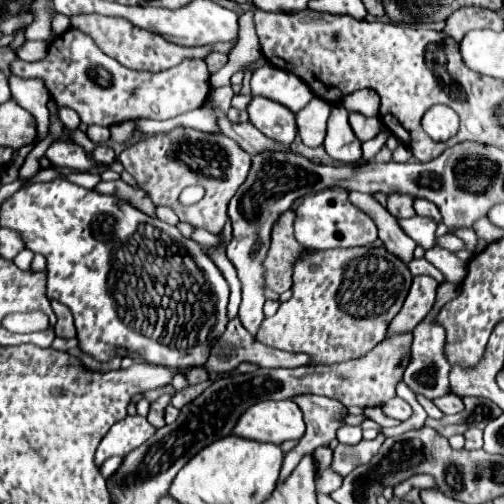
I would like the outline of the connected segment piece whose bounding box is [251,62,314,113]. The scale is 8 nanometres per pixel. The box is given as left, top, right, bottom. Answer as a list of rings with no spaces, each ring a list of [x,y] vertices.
[[[269,62],[267,66],[261,66],[253,72],[251,92],[253,96],[271,98],[294,113],[304,108],[314,96],[313,91],[300,78],[271,66]]]

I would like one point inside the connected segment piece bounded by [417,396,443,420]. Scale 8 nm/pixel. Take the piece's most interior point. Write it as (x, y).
(432, 411)

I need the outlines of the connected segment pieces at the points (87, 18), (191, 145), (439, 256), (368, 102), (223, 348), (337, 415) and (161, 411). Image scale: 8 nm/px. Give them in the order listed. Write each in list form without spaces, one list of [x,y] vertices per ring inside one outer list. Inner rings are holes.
[[[97,14],[71,16],[71,26],[81,30],[81,32],[85,32],[87,36],[91,36],[95,40],[95,44],[107,56],[115,58],[123,66],[129,66],[133,70],[149,70],[149,72],[161,72],[161,70],[173,68],[181,60],[195,60],[195,58],[205,60],[205,56],[209,56],[209,52],[225,52],[225,54],[229,54],[231,48],[237,44],[237,40],[231,40],[231,42],[217,42],[217,44],[211,44],[211,46],[185,48],[185,46],[171,44],[171,42],[163,40],[161,36],[157,36],[157,34],[153,34],[149,30],[141,30],[141,28],[133,26],[131,22],[127,22],[123,18],[107,18],[107,16],[97,16]]]
[[[191,128],[173,130],[171,136],[143,134],[139,142],[123,150],[119,160],[125,166],[125,170],[131,176],[135,176],[137,186],[149,194],[155,206],[169,206],[175,210],[179,220],[205,228],[211,234],[219,234],[223,230],[223,224],[227,220],[227,204],[231,196],[237,192],[237,188],[245,182],[251,168],[251,156],[243,152],[231,138],[223,134],[205,134]],[[169,148],[171,148],[171,174],[167,172],[167,160],[163,158],[165,150],[169,156]],[[191,184],[203,186],[205,198],[193,206],[183,206],[179,202],[179,194],[183,188]]]
[[[435,246],[431,250],[425,252],[425,258],[443,272],[443,276],[447,278],[447,282],[455,282],[455,284],[461,284],[461,280],[465,278],[465,272],[467,272],[467,262],[463,262],[461,258],[457,258],[455,252],[447,250],[447,248],[441,248],[441,246]]]
[[[357,90],[345,96],[341,104],[347,112],[357,112],[365,118],[375,118],[379,114],[379,96],[373,90]]]
[[[235,316],[229,324],[227,324],[227,332],[217,340],[217,344],[213,344],[211,348],[211,356],[209,356],[209,362],[205,364],[207,370],[213,370],[213,372],[231,372],[235,370],[241,362],[253,362],[253,364],[259,364],[263,368],[297,368],[297,366],[305,366],[305,364],[311,364],[309,360],[309,354],[305,352],[299,352],[299,354],[293,354],[293,352],[281,352],[277,348],[269,348],[265,344],[259,344],[241,324],[239,316]]]
[[[295,396],[293,402],[301,408],[307,430],[303,438],[299,440],[299,444],[285,454],[277,484],[285,482],[285,478],[291,474],[295,464],[299,464],[303,454],[313,452],[315,448],[323,444],[329,444],[335,438],[337,428],[343,424],[341,422],[343,416],[347,414],[347,408],[343,404],[339,404],[337,400],[323,398],[323,396]]]
[[[163,394],[159,400],[155,400],[151,404],[151,410],[149,410],[149,416],[147,416],[151,426],[155,426],[155,428],[163,428],[165,426],[165,408],[167,408],[169,400],[171,400],[171,396]]]

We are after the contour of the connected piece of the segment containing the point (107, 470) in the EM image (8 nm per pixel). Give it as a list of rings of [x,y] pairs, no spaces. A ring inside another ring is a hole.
[[[112,456],[100,466],[100,473],[105,479],[110,478],[119,469],[122,461],[123,457]]]

